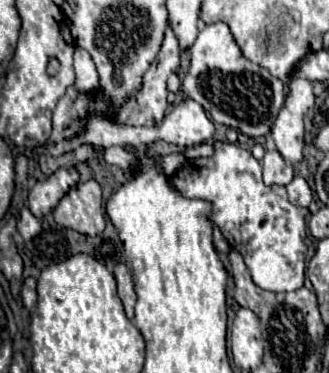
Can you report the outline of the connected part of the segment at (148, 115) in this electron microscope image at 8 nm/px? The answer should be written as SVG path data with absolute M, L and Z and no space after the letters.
M167 28L165 32L165 40L163 40L163 46L159 50L159 56L157 56L157 62L153 62L153 66L145 72L145 78L143 78L143 88L121 108L117 110L117 116L115 120L119 124L129 124L129 126L157 126L161 124L163 116L165 116L165 110L169 106L167 102L167 78L169 74L173 74L175 70L179 70L179 64L181 64L181 48L179 48L179 40L177 36L173 34L171 28Z

